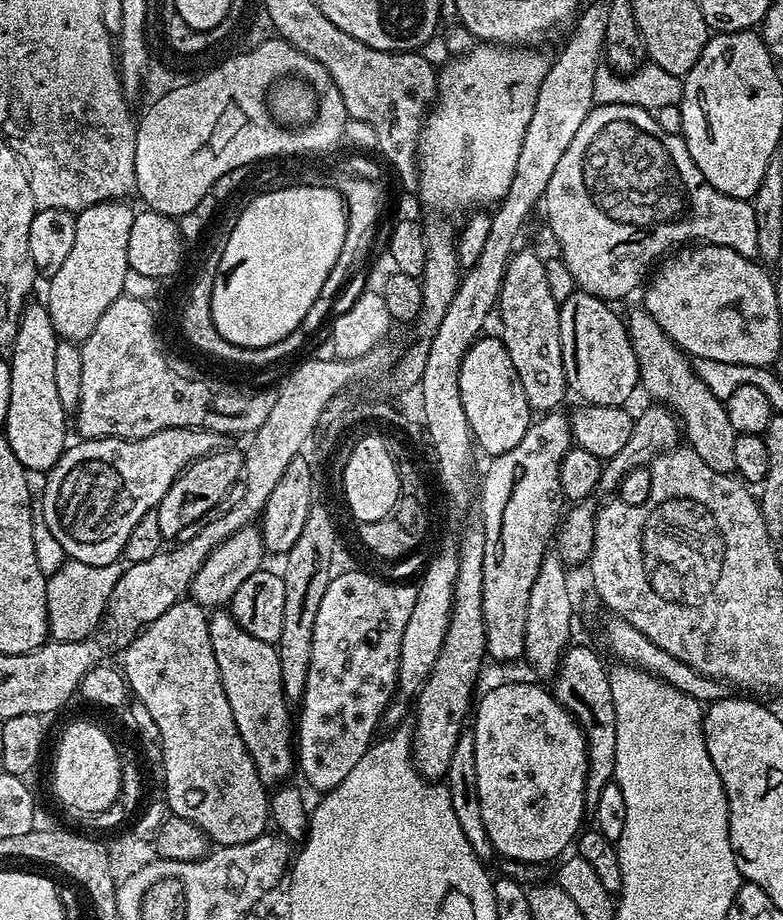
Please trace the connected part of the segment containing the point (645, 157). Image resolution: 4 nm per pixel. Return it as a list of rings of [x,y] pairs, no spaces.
[[[596,104],[590,110],[586,122],[582,122],[582,126],[578,126],[578,134],[574,134],[570,146],[566,146],[566,154],[562,154],[562,158],[558,161],[558,166],[555,167],[554,174],[550,178],[550,186],[546,186],[544,191],[542,209],[544,208],[545,214],[548,215],[548,228],[552,231],[553,238],[560,243],[560,256],[564,259],[569,274],[580,283],[577,284],[579,291],[588,292],[591,296],[598,296],[605,302],[617,302],[616,300],[622,299],[623,296],[630,295],[636,287],[639,289],[645,283],[650,269],[665,253],[677,246],[687,245],[689,242],[726,246],[749,258],[755,257],[758,253],[758,226],[754,219],[754,206],[749,201],[735,200],[714,190],[714,186],[710,186],[710,182],[706,182],[702,170],[698,170],[694,158],[690,158],[690,150],[686,146],[683,135],[677,134],[675,131],[673,131],[674,133],[667,132],[655,118],[657,117],[651,111],[640,108],[638,105]]]

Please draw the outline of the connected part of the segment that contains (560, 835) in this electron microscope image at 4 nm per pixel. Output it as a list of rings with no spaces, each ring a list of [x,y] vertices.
[[[500,684],[492,688],[484,697],[479,697],[474,708],[474,723],[470,731],[474,734],[474,758],[478,761],[478,802],[482,802],[482,822],[486,822],[486,834],[490,834],[490,842],[497,853],[505,856],[505,861],[522,864],[547,865],[547,860],[555,861],[569,851],[581,831],[586,809],[584,807],[584,775],[588,772],[588,751],[584,748],[584,732],[578,722],[562,705],[556,701],[555,695],[536,684]]]

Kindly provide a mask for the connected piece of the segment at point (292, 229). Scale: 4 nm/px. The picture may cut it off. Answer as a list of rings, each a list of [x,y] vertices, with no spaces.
[[[293,183],[286,188],[265,191],[241,210],[228,241],[219,249],[220,261],[212,283],[210,306],[216,333],[242,350],[270,348],[274,342],[282,342],[282,338],[296,331],[302,318],[310,314],[310,306],[314,306],[322,294],[326,274],[334,270],[334,262],[338,262],[338,254],[342,254],[342,242],[346,242],[348,211],[344,197],[335,189]]]

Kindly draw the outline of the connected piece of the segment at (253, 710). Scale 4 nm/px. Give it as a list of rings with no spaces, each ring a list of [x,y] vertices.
[[[216,610],[209,615],[208,633],[210,646],[214,646],[214,662],[218,662],[218,674],[222,678],[222,690],[226,690],[226,702],[230,702],[234,714],[234,726],[242,734],[242,742],[262,783],[279,785],[294,772],[294,716],[288,713],[290,701],[284,697],[277,645],[246,634],[228,610]]]

